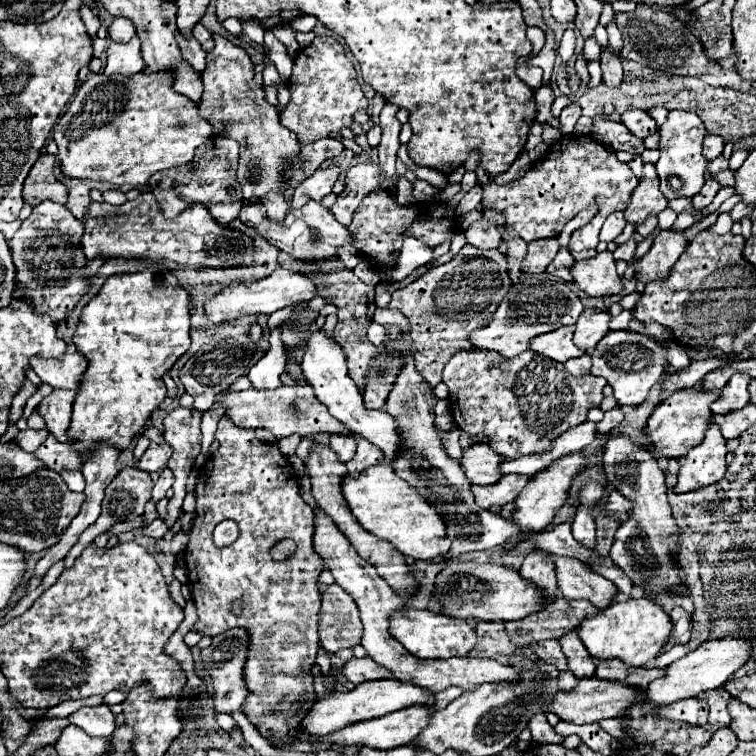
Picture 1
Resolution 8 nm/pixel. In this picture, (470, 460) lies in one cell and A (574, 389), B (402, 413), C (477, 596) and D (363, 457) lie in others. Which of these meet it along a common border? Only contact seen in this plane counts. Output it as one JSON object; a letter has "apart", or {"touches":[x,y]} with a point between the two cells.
{"A":{"touches":[495,450]},"B":{"touches":[465,473]},"C":"apart","D":"apart"}

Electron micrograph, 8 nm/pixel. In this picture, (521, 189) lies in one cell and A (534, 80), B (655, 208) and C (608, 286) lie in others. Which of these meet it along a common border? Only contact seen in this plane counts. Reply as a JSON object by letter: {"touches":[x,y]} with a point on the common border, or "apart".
{"A":"apart","B":{"touches":[631,196]},"C":{"touches":[587,258]}}

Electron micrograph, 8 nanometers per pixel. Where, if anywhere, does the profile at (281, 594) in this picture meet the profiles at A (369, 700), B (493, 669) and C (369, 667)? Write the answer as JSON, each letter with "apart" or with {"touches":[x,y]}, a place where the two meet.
{"A":{"touches":[303,718]},"B":{"touches":[313,542]},"C":"apart"}

